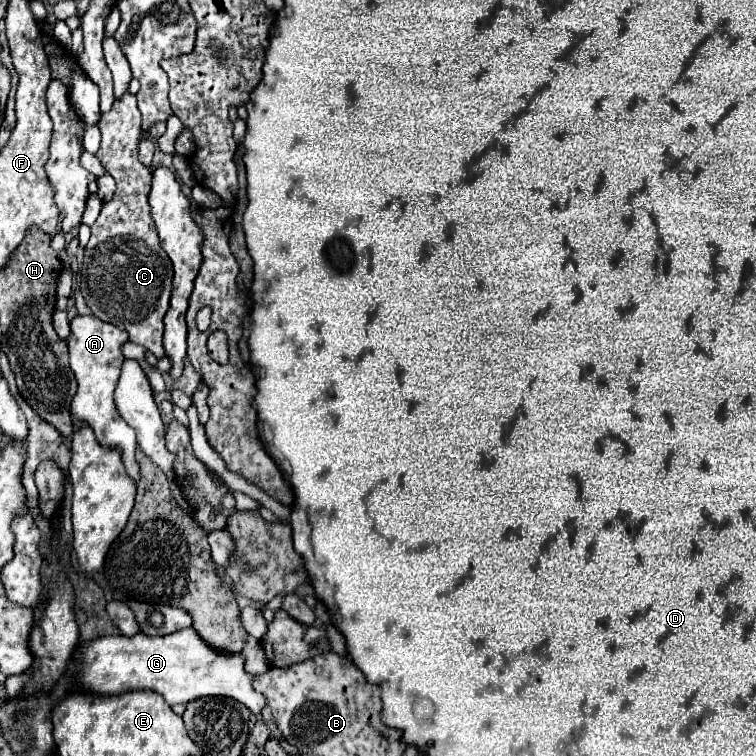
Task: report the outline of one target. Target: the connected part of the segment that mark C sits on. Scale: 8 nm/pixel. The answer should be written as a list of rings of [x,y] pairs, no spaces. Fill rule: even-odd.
[[[126,91],[108,113],[100,119],[102,143],[96,153],[106,171],[116,179],[114,197],[102,205],[102,211],[92,225],[92,237],[84,249],[82,295],[92,315],[106,323],[122,327],[130,341],[144,345],[156,357],[164,357],[162,347],[162,317],[168,311],[172,291],[172,263],[160,247],[154,221],[150,219],[148,193],[152,187],[152,171],[138,161],[140,141],[140,111],[136,97]],[[136,239],[136,241],[118,241]]]

